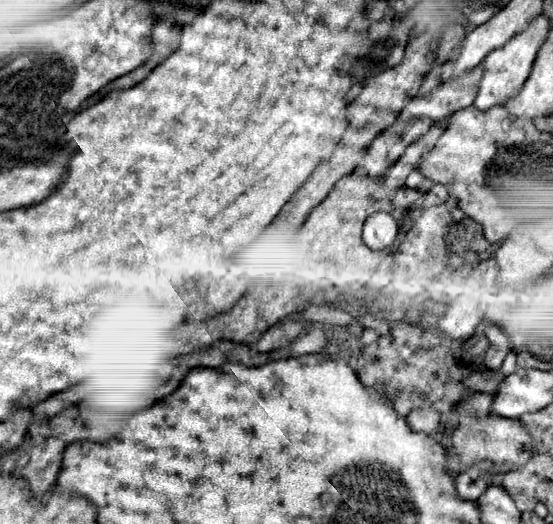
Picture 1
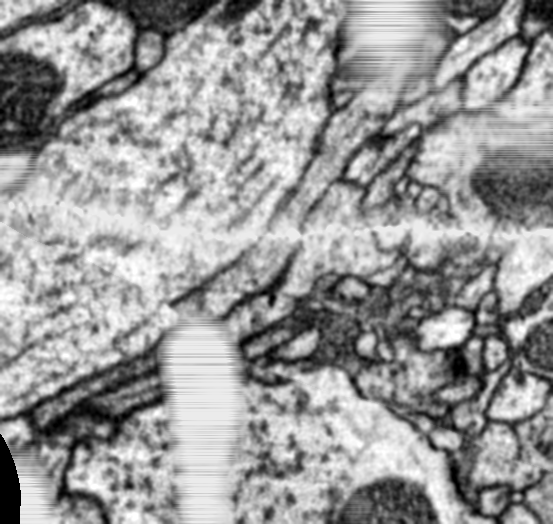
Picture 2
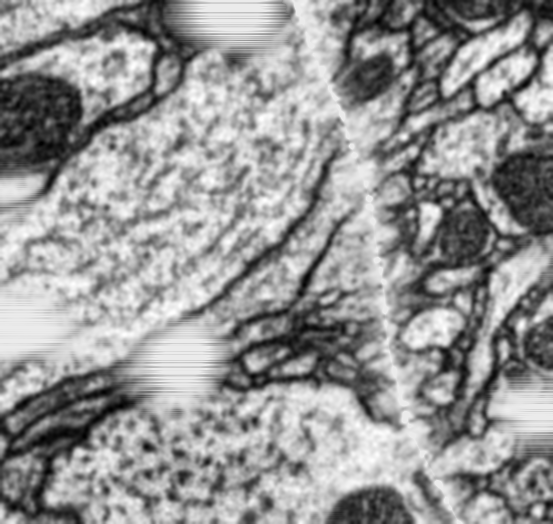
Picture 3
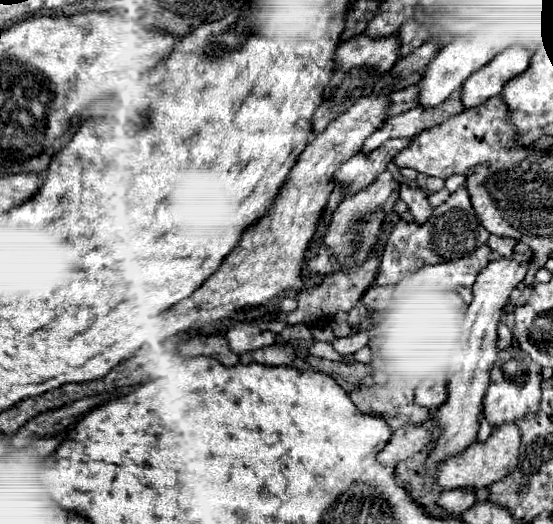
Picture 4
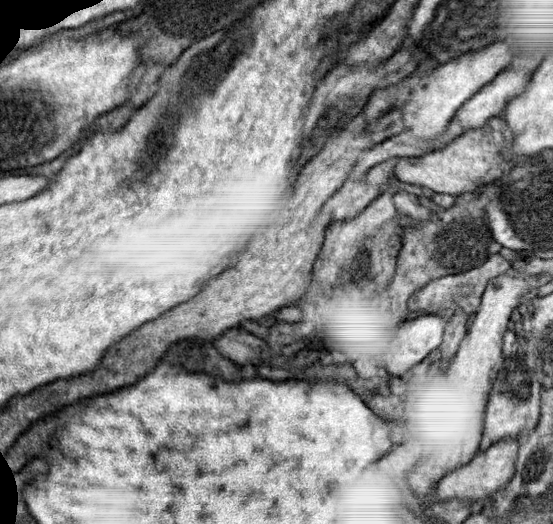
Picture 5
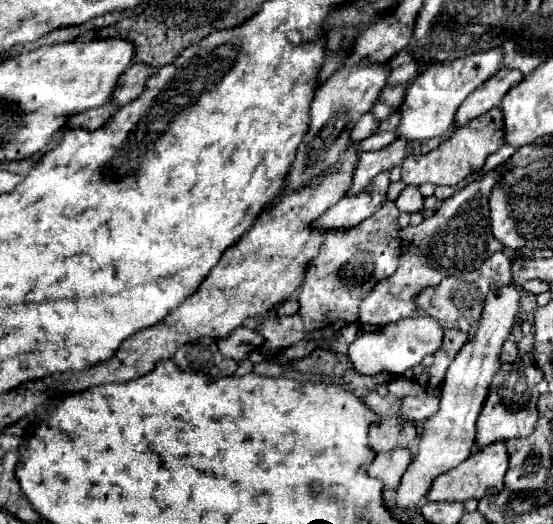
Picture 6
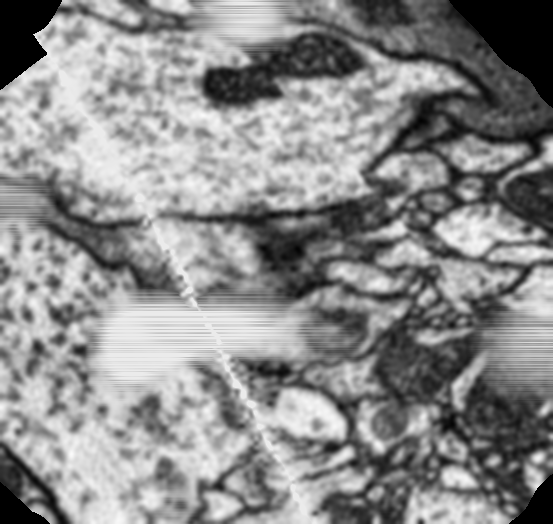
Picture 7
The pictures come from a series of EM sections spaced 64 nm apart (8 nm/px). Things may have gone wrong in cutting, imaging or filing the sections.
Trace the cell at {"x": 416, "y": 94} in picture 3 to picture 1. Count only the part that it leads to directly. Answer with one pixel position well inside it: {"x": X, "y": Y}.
{"x": 440, "y": 73}

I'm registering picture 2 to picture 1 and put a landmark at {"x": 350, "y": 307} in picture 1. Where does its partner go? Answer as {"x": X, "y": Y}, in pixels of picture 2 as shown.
{"x": 346, "y": 313}

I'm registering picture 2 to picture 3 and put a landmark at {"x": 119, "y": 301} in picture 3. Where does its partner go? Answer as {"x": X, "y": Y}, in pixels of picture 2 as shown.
{"x": 139, "y": 297}

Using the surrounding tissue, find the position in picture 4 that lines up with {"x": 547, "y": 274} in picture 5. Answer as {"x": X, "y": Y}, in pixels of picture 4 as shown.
{"x": 536, "y": 263}

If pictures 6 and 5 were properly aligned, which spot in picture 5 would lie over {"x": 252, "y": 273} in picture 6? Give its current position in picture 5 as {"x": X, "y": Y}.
{"x": 249, "y": 277}

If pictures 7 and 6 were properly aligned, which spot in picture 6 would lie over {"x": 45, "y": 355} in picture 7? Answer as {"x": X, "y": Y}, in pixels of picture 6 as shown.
{"x": 159, "y": 485}

